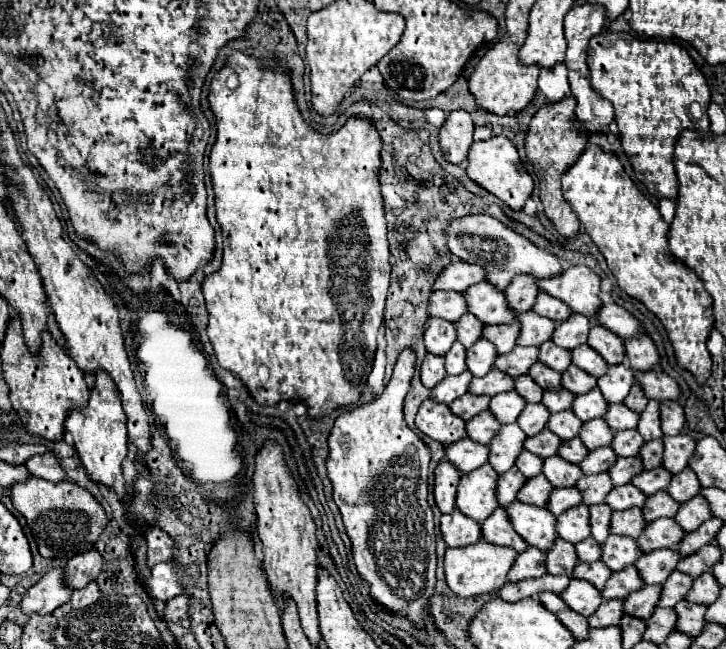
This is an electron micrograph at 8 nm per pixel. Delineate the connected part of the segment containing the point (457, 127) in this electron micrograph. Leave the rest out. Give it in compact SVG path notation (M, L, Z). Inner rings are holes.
M454 110L448 114L440 128L440 148L450 164L464 164L472 146L474 124L466 110Z

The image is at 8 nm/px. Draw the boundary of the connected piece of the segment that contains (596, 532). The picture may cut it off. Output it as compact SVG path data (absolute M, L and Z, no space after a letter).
M606 504L590 506L590 532L598 544L602 544L602 540L606 540L610 534L610 516L612 510Z

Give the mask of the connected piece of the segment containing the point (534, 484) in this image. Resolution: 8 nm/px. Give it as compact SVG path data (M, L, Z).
M538 474L526 480L526 484L522 486L522 492L518 492L518 500L524 504L534 504L534 506L546 506L548 496L554 488L550 486L550 482L546 480L546 476Z

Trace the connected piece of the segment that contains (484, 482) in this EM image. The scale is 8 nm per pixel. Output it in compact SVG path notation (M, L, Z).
M490 464L462 474L456 494L456 508L476 522L486 520L494 512L494 508L498 508L496 478L498 474L494 472L494 468L490 468Z

